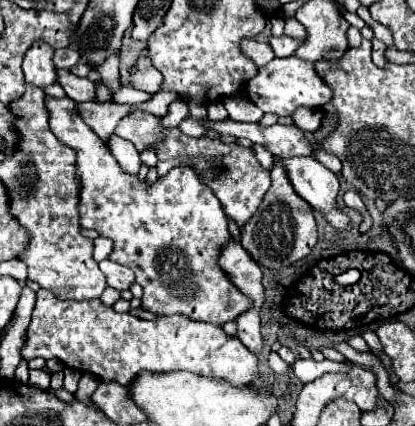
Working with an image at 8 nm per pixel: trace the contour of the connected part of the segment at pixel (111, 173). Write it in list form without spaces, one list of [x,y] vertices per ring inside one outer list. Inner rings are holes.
[[[46,97],[46,109],[50,111],[50,129],[64,143],[76,149],[76,171],[80,179],[80,215],[84,229],[96,229],[102,237],[114,241],[110,261],[130,267],[136,273],[136,283],[142,285],[144,297],[142,307],[156,315],[184,315],[194,321],[224,325],[234,321],[252,307],[252,299],[244,295],[230,277],[220,269],[218,257],[224,245],[232,239],[228,231],[228,221],[220,207],[220,201],[208,189],[192,169],[174,167],[166,177],[158,179],[154,185],[138,181],[136,175],[128,175],[120,169],[110,149],[100,141],[100,137],[82,121],[78,103],[70,97]]]

